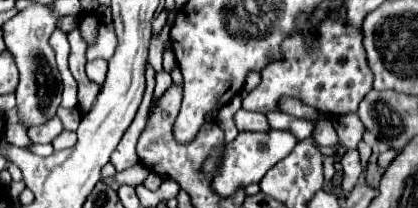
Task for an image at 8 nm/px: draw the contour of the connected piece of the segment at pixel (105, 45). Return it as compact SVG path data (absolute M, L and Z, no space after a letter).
M101 24L99 26L99 36L95 40L93 46L87 48L87 60L95 60L95 58L103 58L109 60L113 56L113 50L117 46L117 38L113 34L113 24Z

